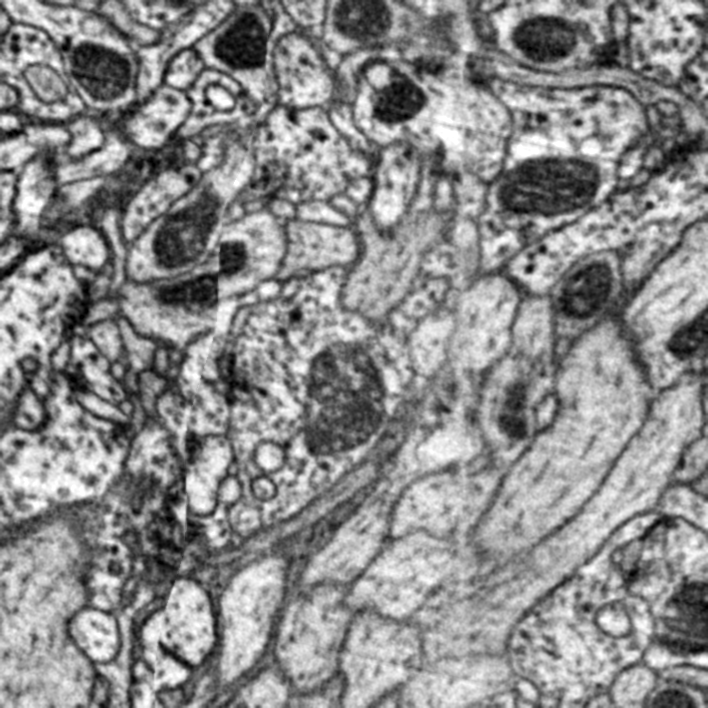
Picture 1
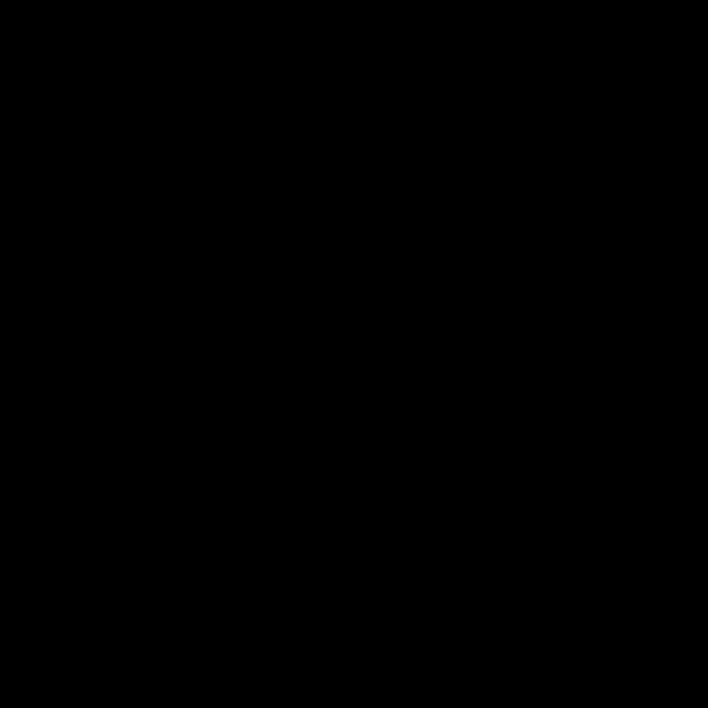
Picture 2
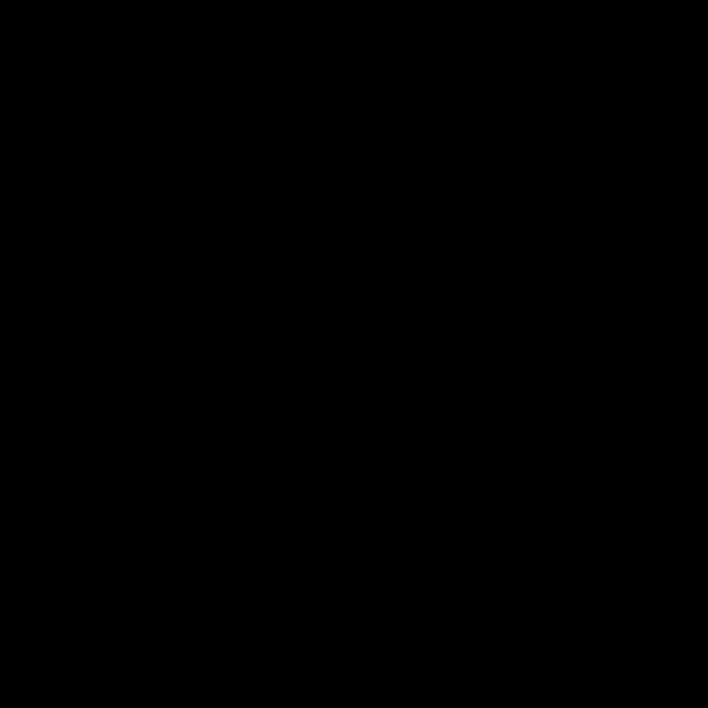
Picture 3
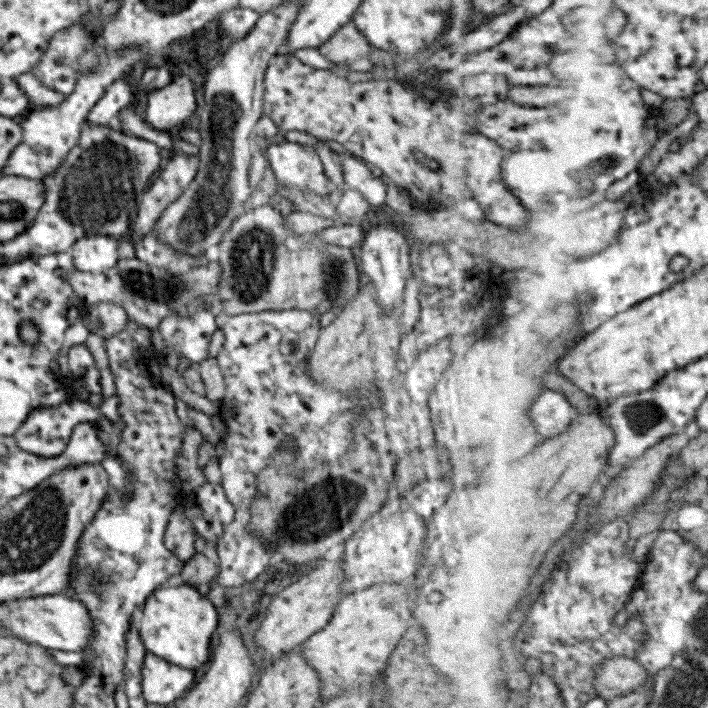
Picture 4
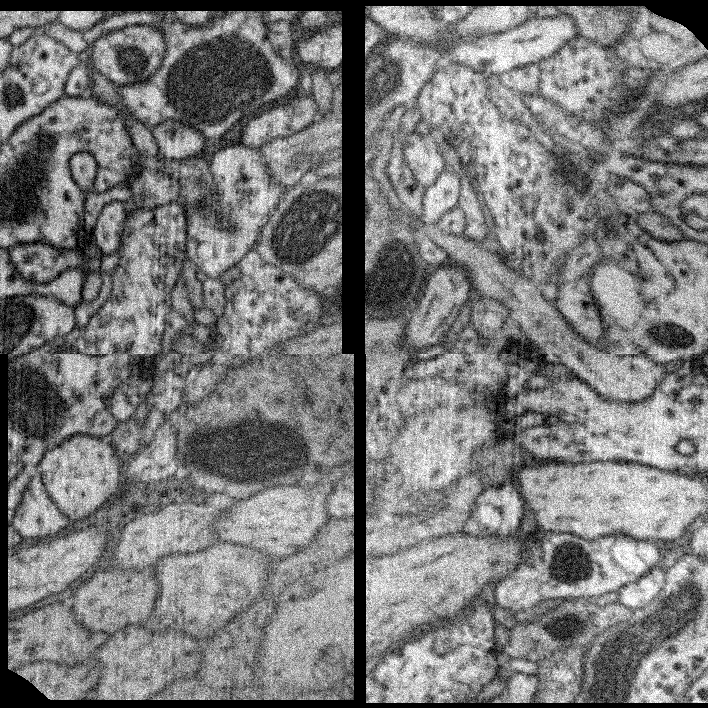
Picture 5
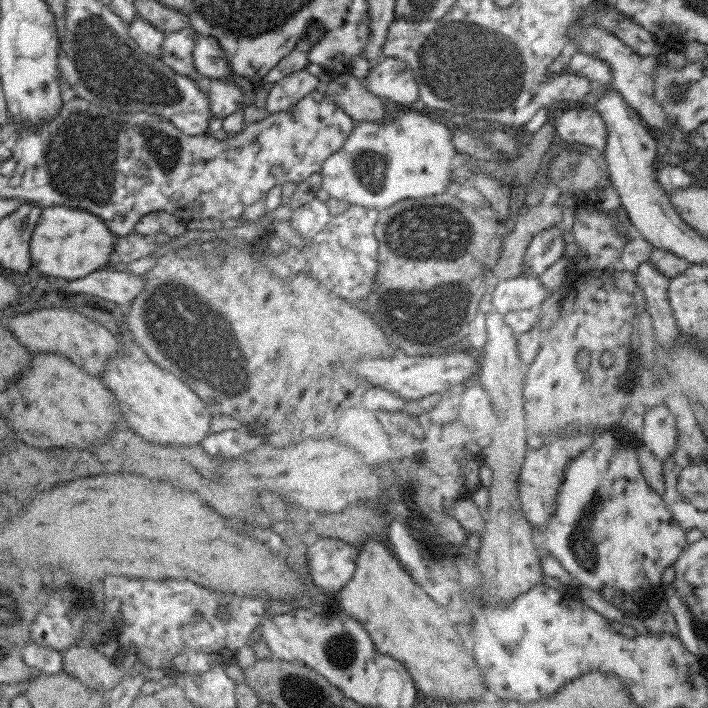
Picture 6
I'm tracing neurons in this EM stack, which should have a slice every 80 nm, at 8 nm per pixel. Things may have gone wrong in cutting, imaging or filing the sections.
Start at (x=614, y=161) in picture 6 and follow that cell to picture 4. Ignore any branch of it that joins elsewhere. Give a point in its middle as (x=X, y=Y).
(x=327, y=8)

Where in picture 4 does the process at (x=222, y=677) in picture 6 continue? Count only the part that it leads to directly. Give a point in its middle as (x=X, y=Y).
(x=679, y=617)

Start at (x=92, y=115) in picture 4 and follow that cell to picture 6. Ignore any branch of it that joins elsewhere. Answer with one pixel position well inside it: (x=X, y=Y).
(x=598, y=72)

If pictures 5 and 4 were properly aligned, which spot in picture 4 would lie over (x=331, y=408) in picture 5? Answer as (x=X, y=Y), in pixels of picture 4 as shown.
(x=359, y=433)

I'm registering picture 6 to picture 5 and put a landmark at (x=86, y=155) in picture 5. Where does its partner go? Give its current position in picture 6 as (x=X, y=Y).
(x=325, y=25)

